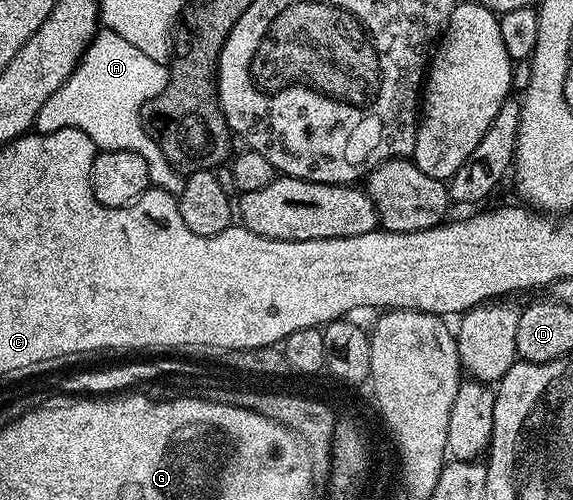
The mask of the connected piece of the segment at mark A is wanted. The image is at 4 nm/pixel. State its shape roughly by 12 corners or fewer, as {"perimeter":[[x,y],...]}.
{"perimeter":[[98,31],[39,110],[36,131],[83,130],[98,149],[131,150],[150,185],[182,173],[139,131],[165,64]]}

